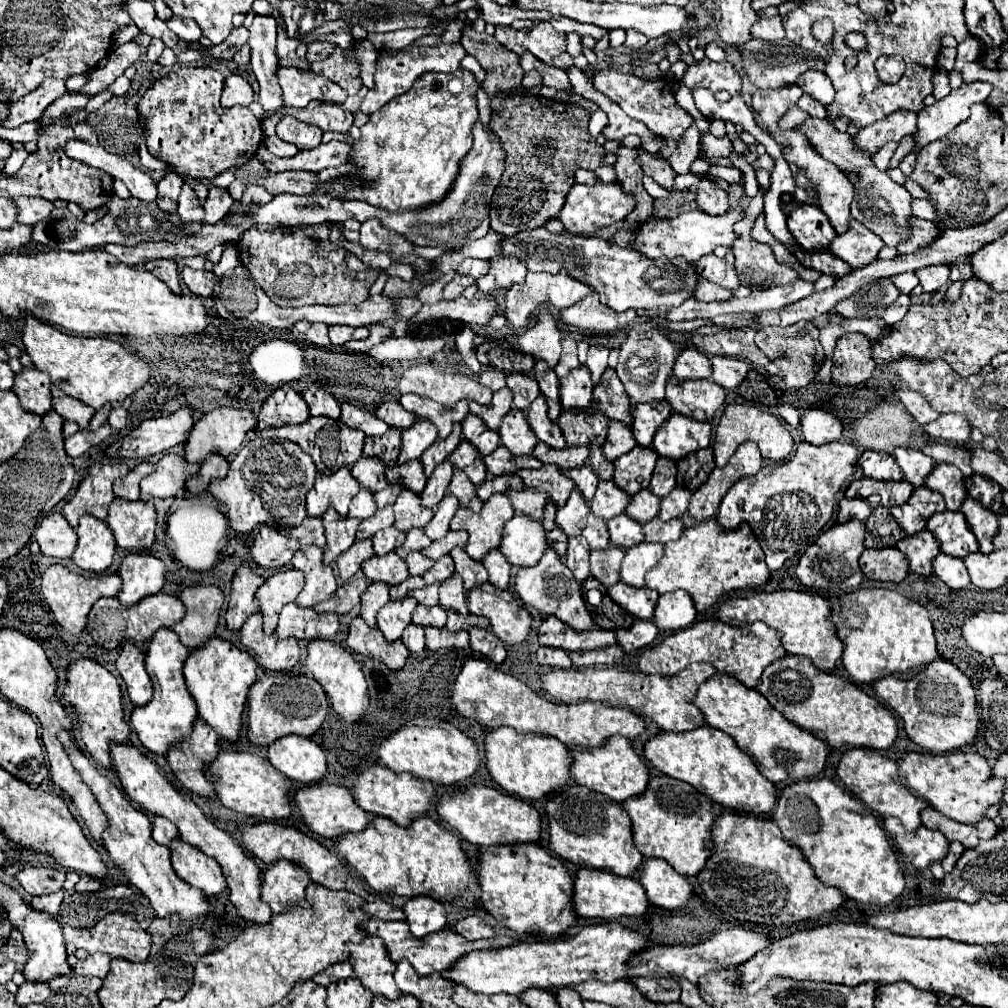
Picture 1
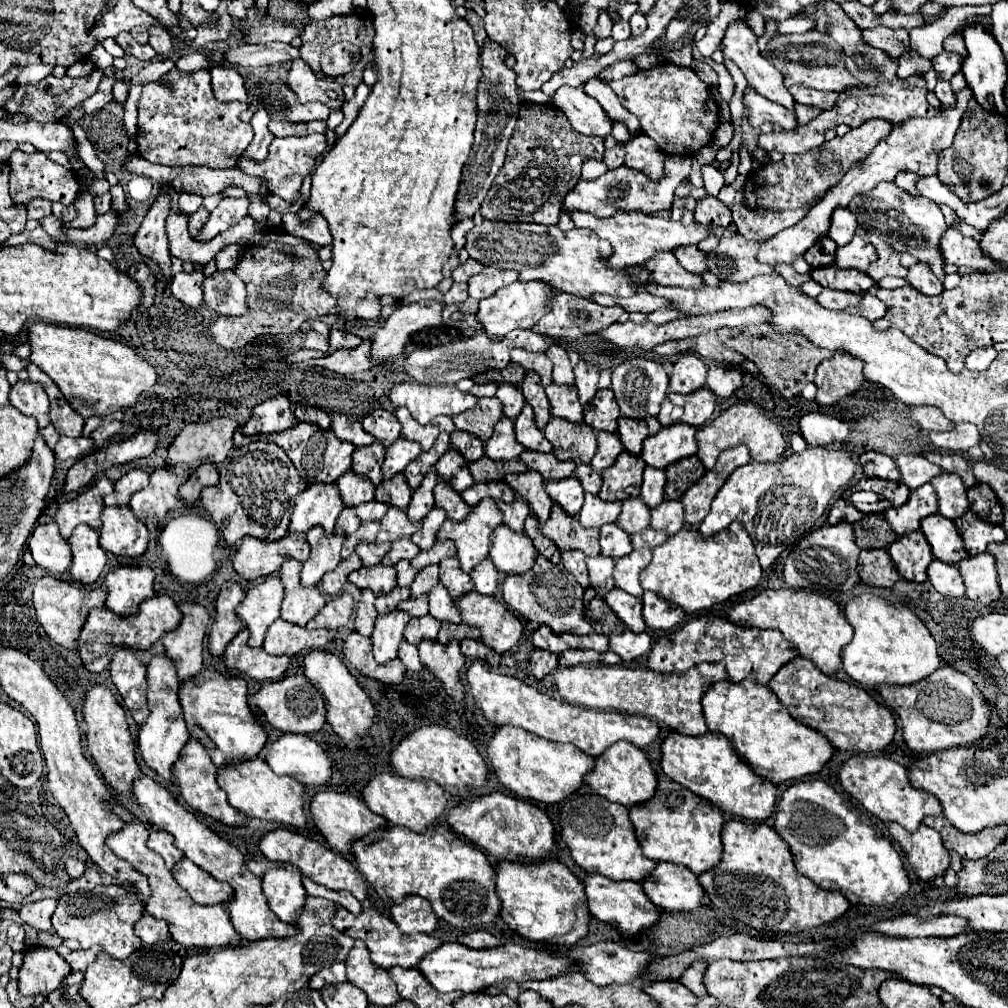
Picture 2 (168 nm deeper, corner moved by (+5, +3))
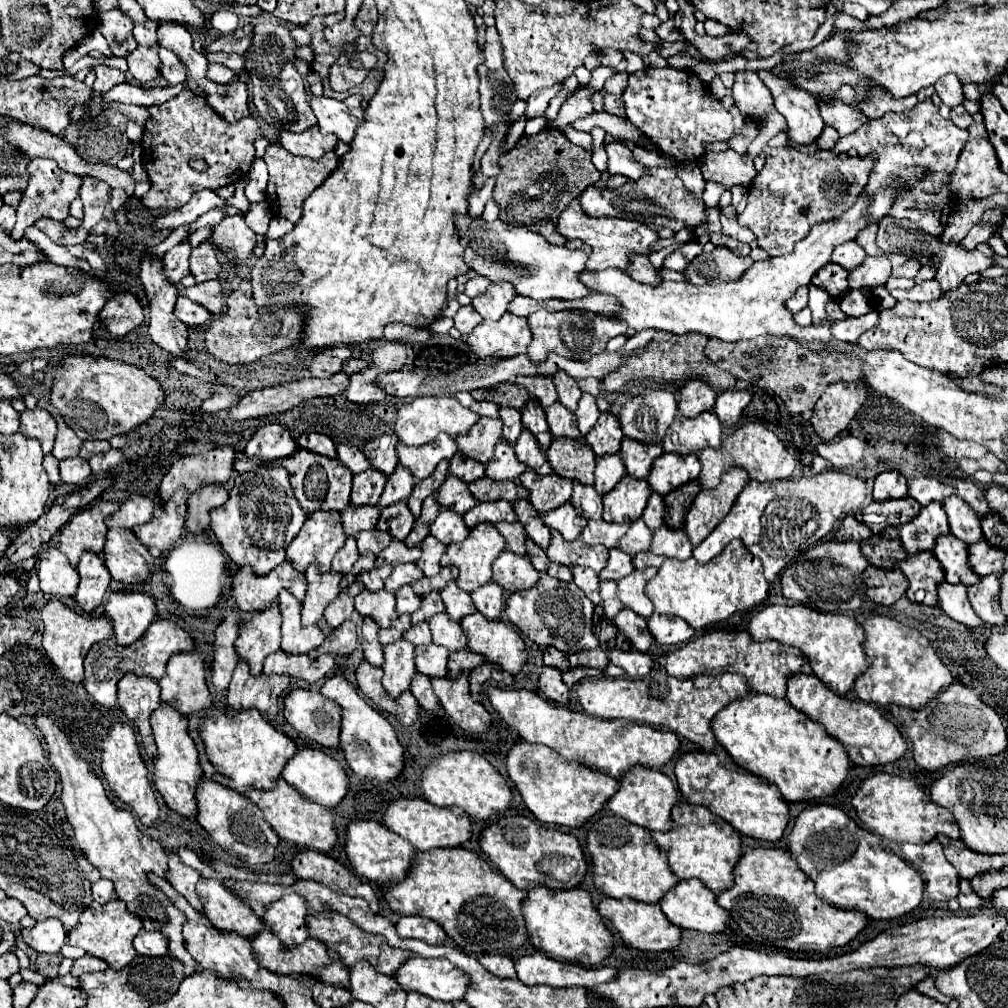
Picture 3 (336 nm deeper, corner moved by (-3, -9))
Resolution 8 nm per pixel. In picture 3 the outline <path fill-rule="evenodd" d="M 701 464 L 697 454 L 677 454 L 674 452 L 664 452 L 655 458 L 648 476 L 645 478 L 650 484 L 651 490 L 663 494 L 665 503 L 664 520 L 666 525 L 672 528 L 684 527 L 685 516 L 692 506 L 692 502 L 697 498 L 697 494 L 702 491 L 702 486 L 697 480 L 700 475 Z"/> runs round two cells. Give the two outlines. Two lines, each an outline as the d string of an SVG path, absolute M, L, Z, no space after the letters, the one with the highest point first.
M664 452L655 458L645 479L652 491L666 496L676 487L690 480L697 480L700 471L701 464L697 454Z
M690 480L686 484L676 487L663 496L665 503L664 520L666 525L672 528L684 527L685 516L692 506L692 502L697 498L697 494L702 491L702 486L698 480Z

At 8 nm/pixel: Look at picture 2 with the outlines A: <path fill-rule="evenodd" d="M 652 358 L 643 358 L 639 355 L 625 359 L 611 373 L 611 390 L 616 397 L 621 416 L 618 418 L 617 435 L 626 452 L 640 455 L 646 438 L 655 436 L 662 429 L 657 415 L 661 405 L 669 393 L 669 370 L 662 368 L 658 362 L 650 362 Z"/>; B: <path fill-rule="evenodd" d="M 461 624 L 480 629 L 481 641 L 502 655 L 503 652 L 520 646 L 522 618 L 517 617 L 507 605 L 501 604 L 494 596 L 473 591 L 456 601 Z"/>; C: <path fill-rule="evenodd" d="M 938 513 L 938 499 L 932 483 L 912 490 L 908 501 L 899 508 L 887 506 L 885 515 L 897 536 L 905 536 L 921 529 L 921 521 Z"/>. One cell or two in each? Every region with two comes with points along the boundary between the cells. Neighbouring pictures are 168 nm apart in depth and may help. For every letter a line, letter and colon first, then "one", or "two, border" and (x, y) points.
A: two, border (621, 416), (633, 419), (639, 419), (648, 415), (656, 417)
B: one
C: one

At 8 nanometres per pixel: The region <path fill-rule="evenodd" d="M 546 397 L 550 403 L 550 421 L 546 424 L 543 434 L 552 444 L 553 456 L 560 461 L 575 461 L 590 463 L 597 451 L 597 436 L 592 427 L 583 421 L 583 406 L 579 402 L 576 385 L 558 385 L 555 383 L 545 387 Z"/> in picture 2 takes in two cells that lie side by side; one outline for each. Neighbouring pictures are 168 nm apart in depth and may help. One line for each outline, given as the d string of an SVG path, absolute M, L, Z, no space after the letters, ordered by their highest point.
M558 385L545 387L550 403L550 417L569 420L575 424L583 422L583 406L579 402L576 385Z
M551 418L543 430L546 440L552 444L553 456L560 461L590 463L597 451L597 436L592 427L575 424L561 418Z

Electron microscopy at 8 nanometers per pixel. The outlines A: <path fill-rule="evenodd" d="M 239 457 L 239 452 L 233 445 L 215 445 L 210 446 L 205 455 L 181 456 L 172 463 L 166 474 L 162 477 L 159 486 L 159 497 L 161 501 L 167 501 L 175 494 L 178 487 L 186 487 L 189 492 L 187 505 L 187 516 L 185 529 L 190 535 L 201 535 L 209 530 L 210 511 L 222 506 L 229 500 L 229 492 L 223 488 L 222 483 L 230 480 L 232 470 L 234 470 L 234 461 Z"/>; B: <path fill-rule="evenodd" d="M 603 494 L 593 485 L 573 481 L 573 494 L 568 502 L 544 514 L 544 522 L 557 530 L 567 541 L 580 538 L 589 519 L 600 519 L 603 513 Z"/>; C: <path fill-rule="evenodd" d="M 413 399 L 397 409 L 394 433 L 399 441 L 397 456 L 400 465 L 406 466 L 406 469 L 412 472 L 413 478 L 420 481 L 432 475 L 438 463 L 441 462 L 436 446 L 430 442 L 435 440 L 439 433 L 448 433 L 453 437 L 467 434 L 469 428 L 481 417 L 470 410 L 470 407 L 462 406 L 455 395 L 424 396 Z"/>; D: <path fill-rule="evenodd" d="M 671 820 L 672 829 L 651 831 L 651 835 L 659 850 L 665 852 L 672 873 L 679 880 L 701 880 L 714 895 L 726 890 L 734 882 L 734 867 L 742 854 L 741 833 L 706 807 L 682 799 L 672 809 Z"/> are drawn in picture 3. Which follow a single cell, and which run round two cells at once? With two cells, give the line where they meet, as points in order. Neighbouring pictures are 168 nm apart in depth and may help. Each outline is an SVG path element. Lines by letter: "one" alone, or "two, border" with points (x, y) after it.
A: two, border (221, 484), (207, 483), (189, 493)
B: two, border (568, 501), (578, 511), (588, 519)
C: two, border (399, 442), (402, 441), (407, 445), (416, 446), (429, 443)
D: one

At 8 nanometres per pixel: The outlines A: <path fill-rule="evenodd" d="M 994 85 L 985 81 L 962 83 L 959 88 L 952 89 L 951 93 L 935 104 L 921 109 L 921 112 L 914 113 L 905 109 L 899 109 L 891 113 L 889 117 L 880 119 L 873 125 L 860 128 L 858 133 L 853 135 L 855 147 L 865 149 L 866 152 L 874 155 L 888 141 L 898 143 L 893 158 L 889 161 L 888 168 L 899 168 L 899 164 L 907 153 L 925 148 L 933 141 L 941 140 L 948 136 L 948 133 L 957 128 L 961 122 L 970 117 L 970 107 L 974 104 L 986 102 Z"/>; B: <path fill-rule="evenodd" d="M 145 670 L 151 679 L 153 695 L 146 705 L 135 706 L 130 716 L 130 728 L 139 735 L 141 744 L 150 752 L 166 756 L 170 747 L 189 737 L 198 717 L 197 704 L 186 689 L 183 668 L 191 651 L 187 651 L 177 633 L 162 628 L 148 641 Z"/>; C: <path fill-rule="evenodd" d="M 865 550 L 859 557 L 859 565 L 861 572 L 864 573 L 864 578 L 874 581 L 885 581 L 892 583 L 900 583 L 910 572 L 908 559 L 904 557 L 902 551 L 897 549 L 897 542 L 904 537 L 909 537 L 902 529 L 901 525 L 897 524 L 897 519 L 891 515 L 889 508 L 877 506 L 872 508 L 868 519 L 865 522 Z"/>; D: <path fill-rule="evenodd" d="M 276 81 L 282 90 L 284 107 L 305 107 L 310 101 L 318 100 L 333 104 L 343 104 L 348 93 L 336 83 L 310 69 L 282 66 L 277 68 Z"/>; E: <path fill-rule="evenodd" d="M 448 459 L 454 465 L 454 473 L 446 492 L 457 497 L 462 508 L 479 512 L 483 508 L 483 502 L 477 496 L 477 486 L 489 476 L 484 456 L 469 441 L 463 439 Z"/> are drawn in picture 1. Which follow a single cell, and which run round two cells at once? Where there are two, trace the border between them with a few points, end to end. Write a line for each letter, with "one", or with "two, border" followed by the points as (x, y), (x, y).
A: two, border (918, 113), (916, 115), (916, 128), (910, 135), (905, 136), (899, 144)
B: one
C: two, border (895, 546), (880, 548), (866, 548)
D: one
E: two, border (454, 468), (456, 467), (463, 471), (476, 486)

